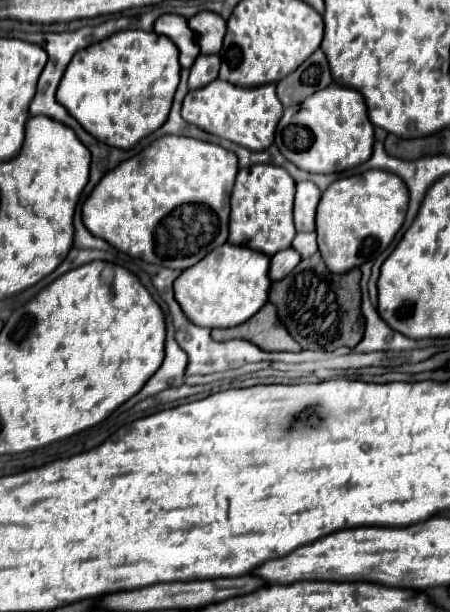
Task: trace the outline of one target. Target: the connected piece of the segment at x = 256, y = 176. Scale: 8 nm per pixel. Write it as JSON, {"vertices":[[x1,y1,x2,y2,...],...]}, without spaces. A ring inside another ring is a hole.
{"vertices":[[253,164,241,168,231,194,231,218,229,218,229,244,247,246,267,256,277,254,291,246,295,238,293,226,293,196,295,180,289,172,275,164]]}

